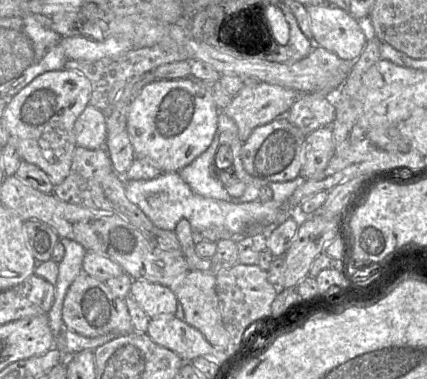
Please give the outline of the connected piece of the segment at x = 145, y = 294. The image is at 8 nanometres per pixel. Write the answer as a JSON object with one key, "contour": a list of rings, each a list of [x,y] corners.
{"contour":[[[133,280],[129,296],[152,317],[160,314],[175,314],[178,300],[168,286],[146,280]]]}

